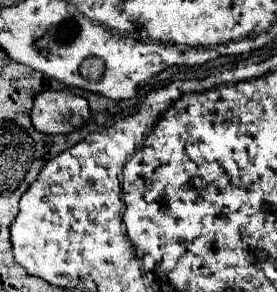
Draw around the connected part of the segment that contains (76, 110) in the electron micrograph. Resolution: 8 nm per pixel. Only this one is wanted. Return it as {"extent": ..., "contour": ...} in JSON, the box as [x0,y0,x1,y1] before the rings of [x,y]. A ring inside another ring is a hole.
{"extent":[31,90,89,134],"contour":[[[47,90],[35,96],[31,120],[43,134],[69,134],[87,124],[89,104],[73,92]]]}

